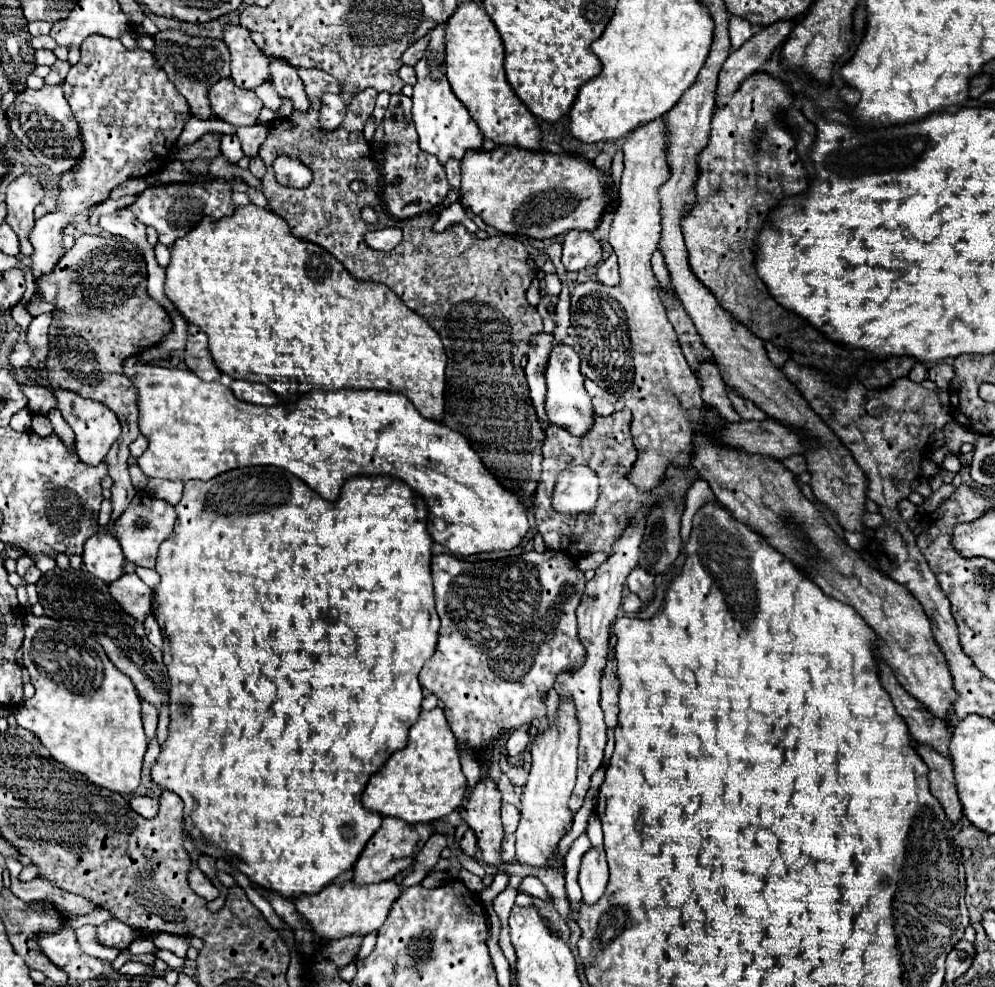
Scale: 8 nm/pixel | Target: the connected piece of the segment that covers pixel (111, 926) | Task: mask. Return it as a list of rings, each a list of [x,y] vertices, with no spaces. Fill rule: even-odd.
[[[108,920],[98,926],[98,942],[110,948],[126,948],[134,940],[134,930],[118,920]]]

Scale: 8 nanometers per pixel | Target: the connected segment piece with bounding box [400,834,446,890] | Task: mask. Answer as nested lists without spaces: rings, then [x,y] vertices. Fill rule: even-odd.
[[[434,834],[430,836],[430,840],[424,844],[424,848],[418,852],[416,856],[416,862],[414,862],[414,868],[410,870],[410,874],[404,878],[404,882],[400,884],[402,890],[406,890],[408,886],[414,886],[414,884],[420,884],[432,870],[434,866],[438,864],[440,860],[440,852],[446,848],[446,838],[442,834]]]

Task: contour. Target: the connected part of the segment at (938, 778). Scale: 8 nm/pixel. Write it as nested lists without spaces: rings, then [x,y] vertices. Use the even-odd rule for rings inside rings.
[[[920,744],[916,752],[922,756],[922,760],[930,768],[930,792],[938,802],[942,804],[946,816],[958,824],[962,820],[962,806],[958,804],[958,794],[956,794],[956,784],[954,784],[954,774],[952,774],[952,764],[948,758],[944,758],[940,752],[936,752],[932,746]]]

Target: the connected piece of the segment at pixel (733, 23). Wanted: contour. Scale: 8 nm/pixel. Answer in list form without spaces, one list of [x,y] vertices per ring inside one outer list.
[[[732,16],[730,18],[730,38],[732,38],[732,50],[738,50],[746,40],[752,38],[752,26],[742,20],[742,18],[736,18]]]

